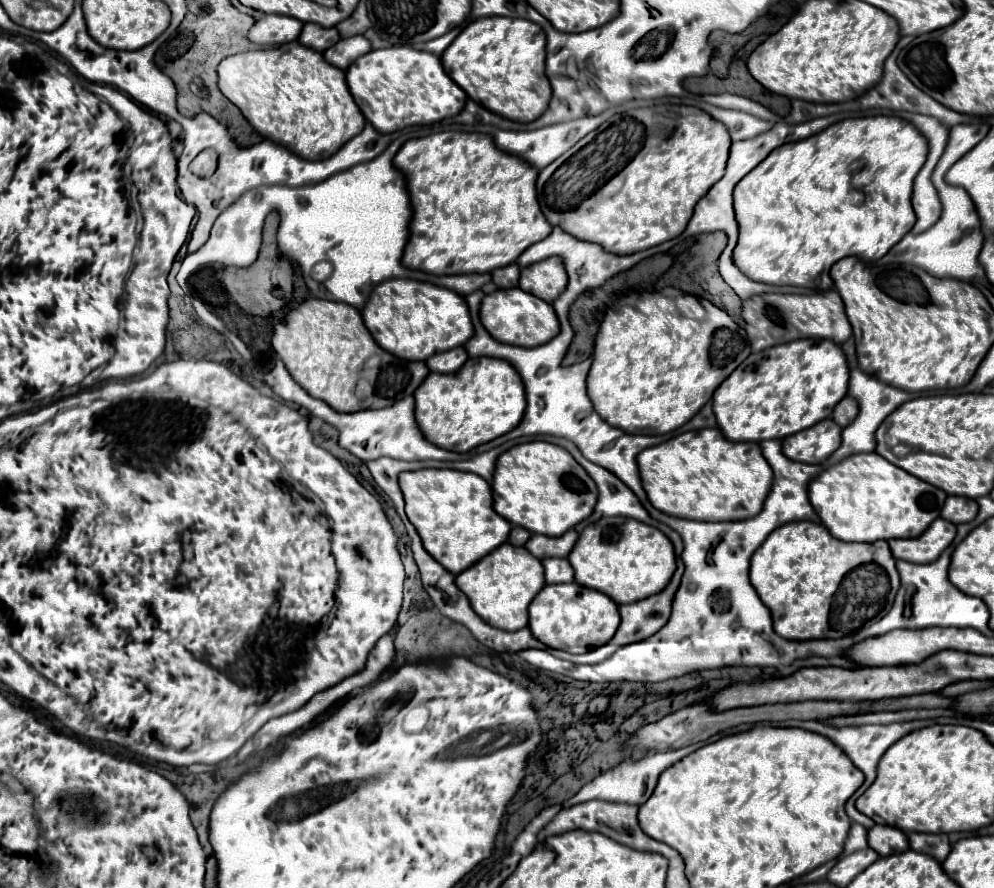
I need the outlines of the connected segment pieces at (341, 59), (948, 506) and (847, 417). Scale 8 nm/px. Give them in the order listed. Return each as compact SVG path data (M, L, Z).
M354 35L348 39L340 39L334 47L326 49L322 55L324 59L340 69L346 69L350 63L354 63L358 57L362 57L366 51L370 51L370 41L362 35Z
M946 497L944 507L942 507L942 517L950 523L968 523L976 517L978 513L978 503L974 499L966 497Z
M844 397L836 407L834 407L834 413L832 413L832 419L840 425L840 427L848 427L858 415L858 405L852 397Z

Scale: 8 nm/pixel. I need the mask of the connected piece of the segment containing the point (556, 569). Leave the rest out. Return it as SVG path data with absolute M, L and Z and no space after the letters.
M546 559L542 561L546 571L546 583L572 583L574 581L574 569L568 563L568 559Z

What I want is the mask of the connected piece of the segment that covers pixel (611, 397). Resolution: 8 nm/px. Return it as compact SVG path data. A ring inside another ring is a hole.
M666 287L656 293L626 295L614 303L604 315L596 345L594 361L588 373L588 395L596 413L626 433L664 435L676 431L690 421L710 399L716 387L750 355L750 343L734 319L716 307L704 305L704 299L688 295L680 289Z

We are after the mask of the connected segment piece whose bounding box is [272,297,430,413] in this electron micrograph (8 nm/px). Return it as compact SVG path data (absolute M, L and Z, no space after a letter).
M316 297L306 299L288 313L284 323L276 325L272 347L302 389L340 413L390 407L390 403L410 397L430 375L424 361L396 359L384 351L372 339L356 307Z

